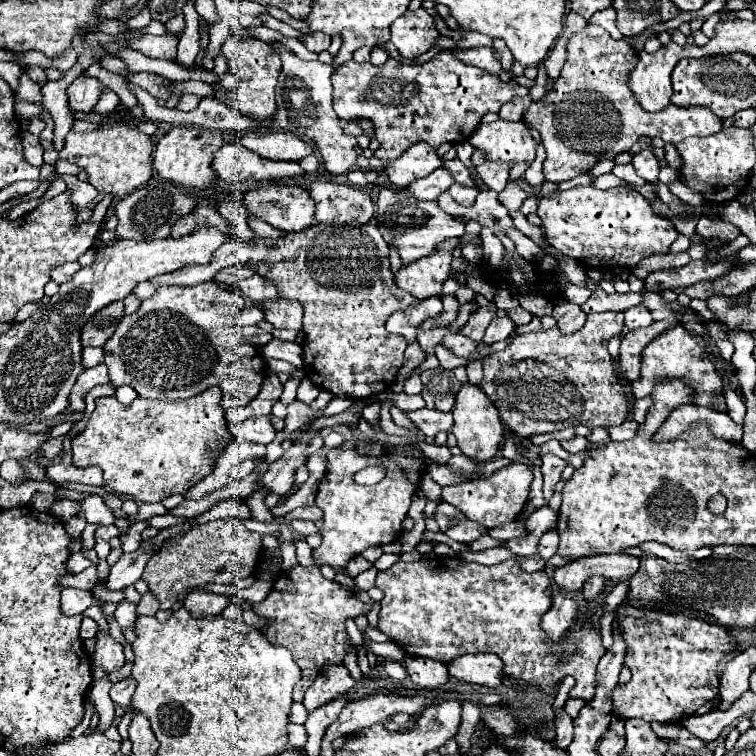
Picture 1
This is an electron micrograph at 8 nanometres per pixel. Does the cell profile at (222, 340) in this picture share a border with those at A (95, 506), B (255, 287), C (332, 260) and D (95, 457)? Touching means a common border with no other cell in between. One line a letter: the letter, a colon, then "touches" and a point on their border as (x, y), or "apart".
A: apart
B: touches (240, 292)
C: touches (177, 285)
D: touches (189, 397)

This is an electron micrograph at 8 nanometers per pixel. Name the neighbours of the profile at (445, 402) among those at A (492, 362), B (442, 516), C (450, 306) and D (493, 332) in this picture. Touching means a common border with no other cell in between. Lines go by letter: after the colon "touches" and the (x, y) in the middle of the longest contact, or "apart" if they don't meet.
A: apart
B: apart
C: apart
D: apart

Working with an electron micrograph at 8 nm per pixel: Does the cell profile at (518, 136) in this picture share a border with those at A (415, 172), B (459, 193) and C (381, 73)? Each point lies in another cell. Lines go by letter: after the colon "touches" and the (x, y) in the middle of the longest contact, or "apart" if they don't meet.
A: apart
B: apart
C: touches (473, 132)

